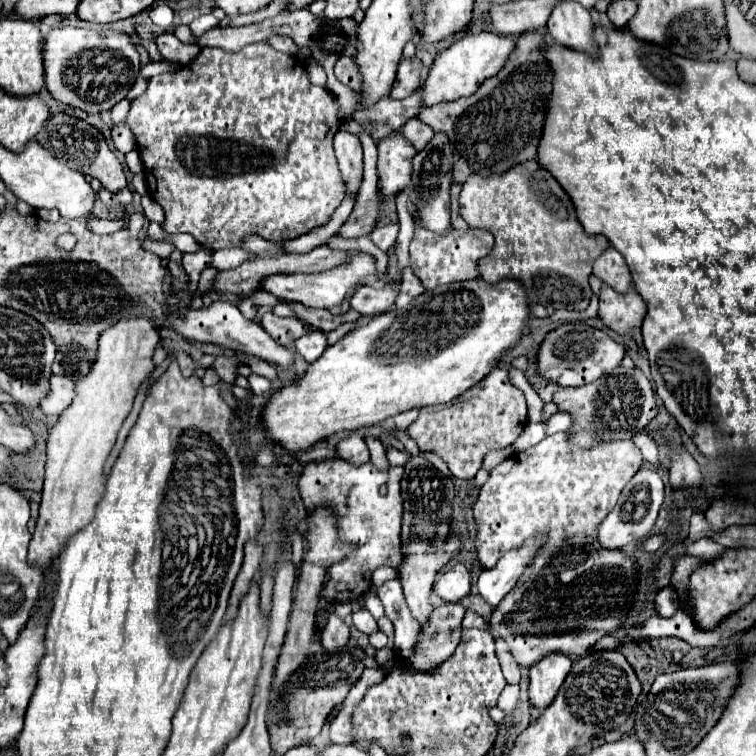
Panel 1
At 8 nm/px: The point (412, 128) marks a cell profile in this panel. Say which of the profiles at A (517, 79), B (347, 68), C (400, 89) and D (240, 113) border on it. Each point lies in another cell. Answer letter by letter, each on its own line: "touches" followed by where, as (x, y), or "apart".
A: touches (426, 124)
B: apart
C: apart
D: apart

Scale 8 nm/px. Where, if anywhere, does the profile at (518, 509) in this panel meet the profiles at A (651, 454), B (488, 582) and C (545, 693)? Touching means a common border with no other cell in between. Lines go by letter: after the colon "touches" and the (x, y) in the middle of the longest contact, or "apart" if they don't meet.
A: touches (638, 448)
B: touches (523, 569)
C: touches (552, 652)

